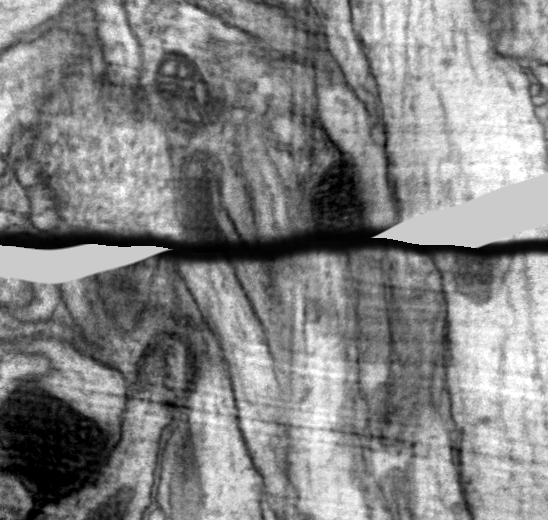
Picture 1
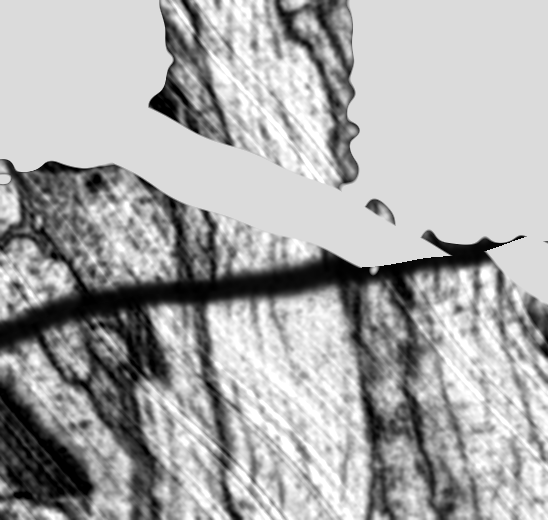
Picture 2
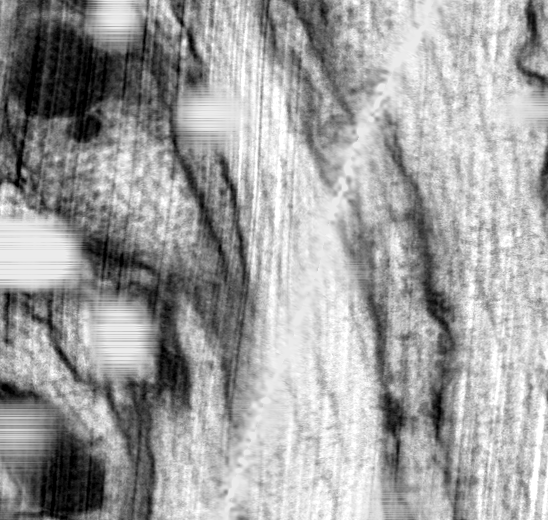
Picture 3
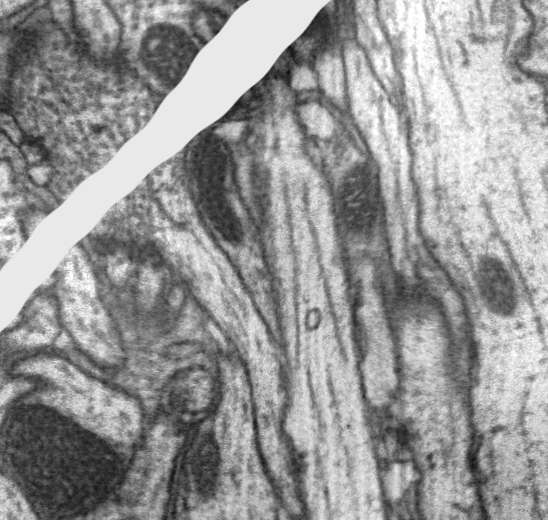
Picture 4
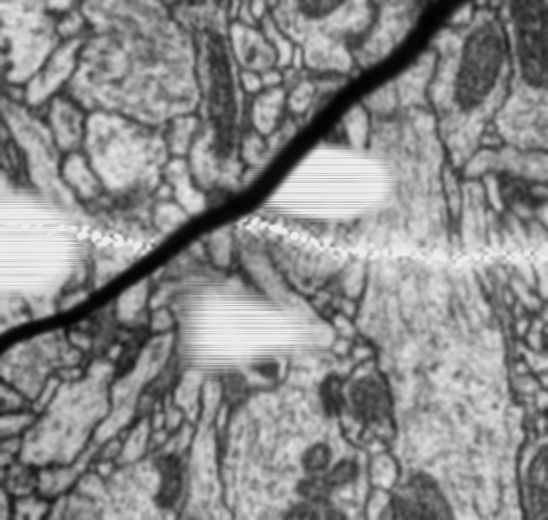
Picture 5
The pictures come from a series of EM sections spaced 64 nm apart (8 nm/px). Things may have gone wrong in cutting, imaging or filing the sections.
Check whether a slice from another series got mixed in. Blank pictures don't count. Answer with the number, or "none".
5

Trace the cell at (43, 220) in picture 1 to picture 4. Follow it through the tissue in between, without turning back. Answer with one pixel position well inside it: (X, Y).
(41, 174)

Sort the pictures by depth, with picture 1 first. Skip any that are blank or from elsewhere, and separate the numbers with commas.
1, 4, 3, 2

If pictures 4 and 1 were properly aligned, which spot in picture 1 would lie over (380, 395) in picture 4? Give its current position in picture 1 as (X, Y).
(372, 385)

